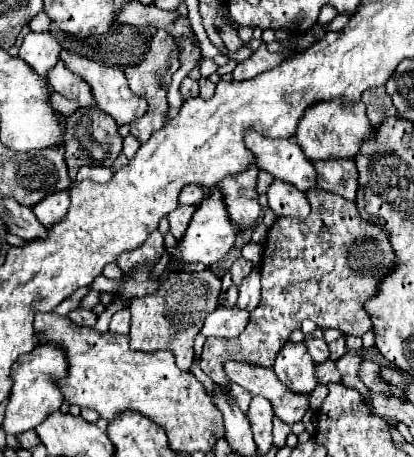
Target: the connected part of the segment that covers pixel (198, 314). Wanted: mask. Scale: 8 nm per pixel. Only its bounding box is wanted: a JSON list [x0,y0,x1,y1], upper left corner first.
[129,269,221,371]

